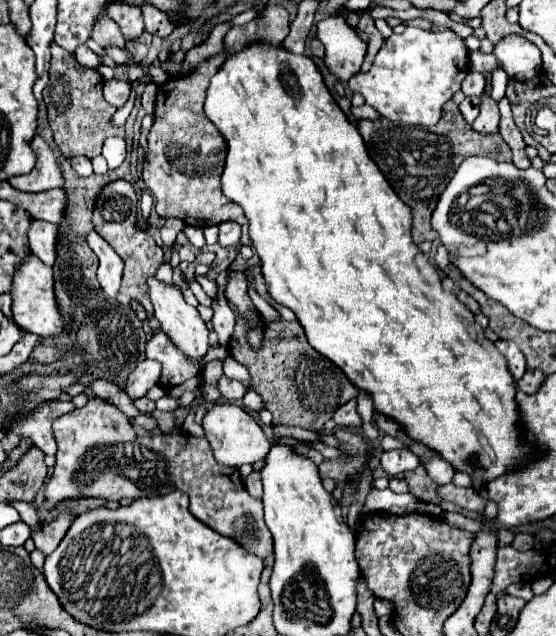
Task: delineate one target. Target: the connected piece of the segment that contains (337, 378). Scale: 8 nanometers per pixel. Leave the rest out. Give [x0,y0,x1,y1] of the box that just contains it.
[228,304,358,432]

